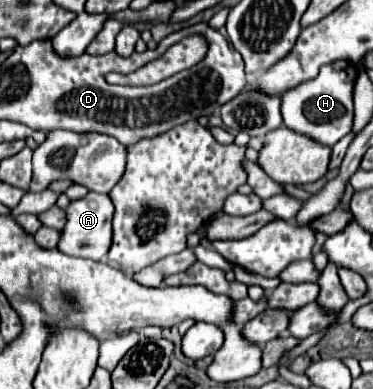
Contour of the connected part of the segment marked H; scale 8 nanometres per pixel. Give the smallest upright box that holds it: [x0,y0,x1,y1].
[282,60,356,146]

